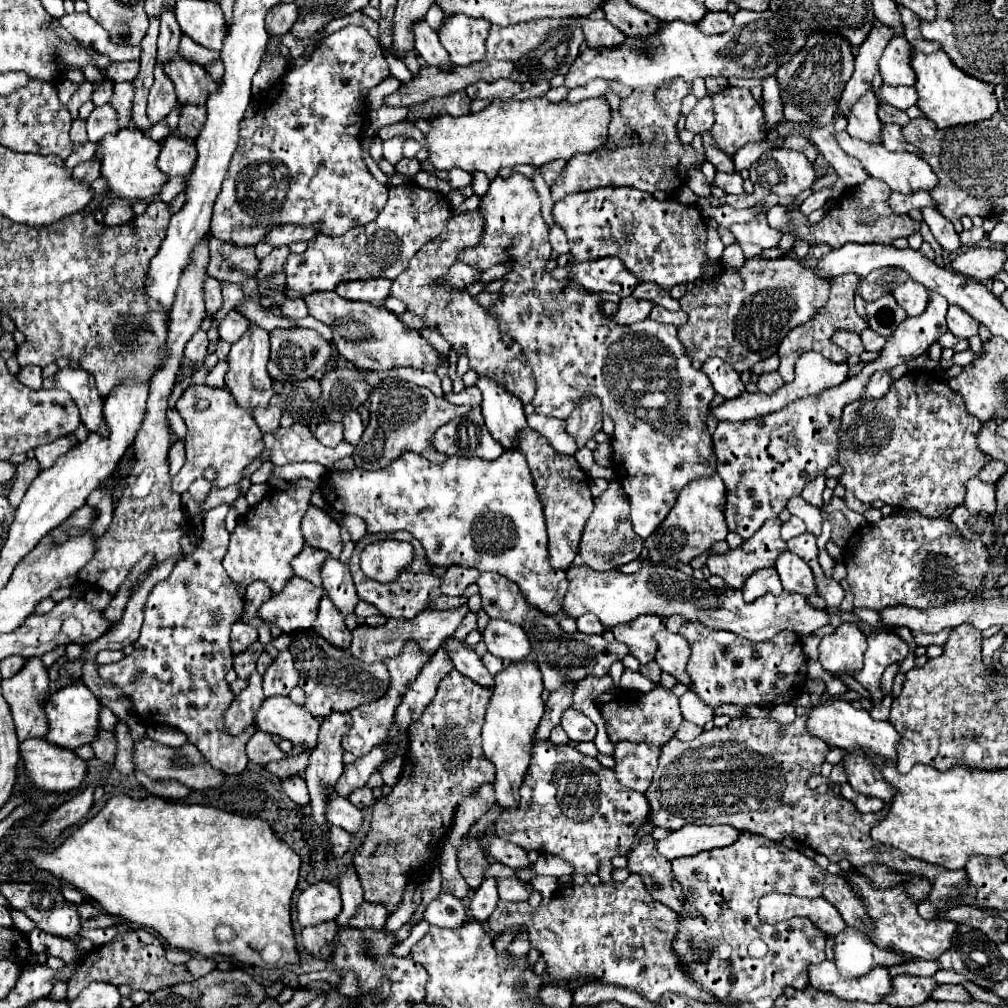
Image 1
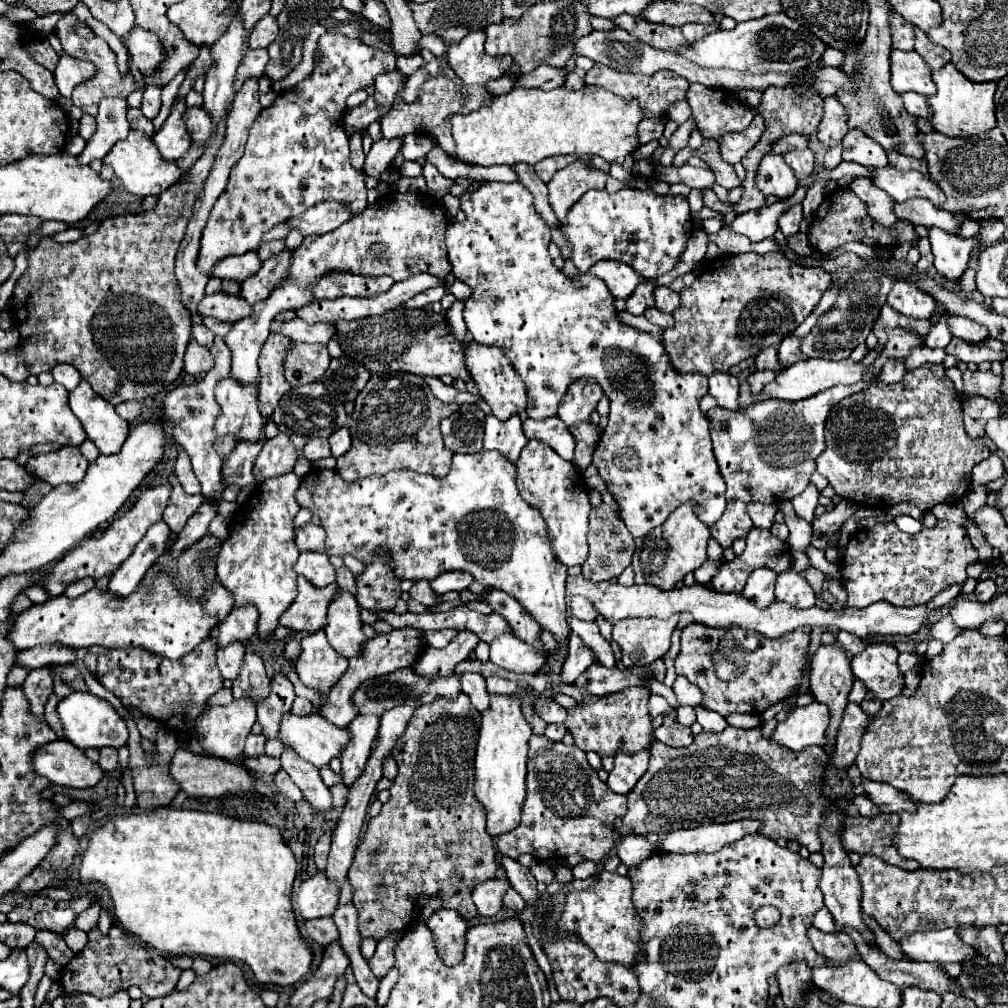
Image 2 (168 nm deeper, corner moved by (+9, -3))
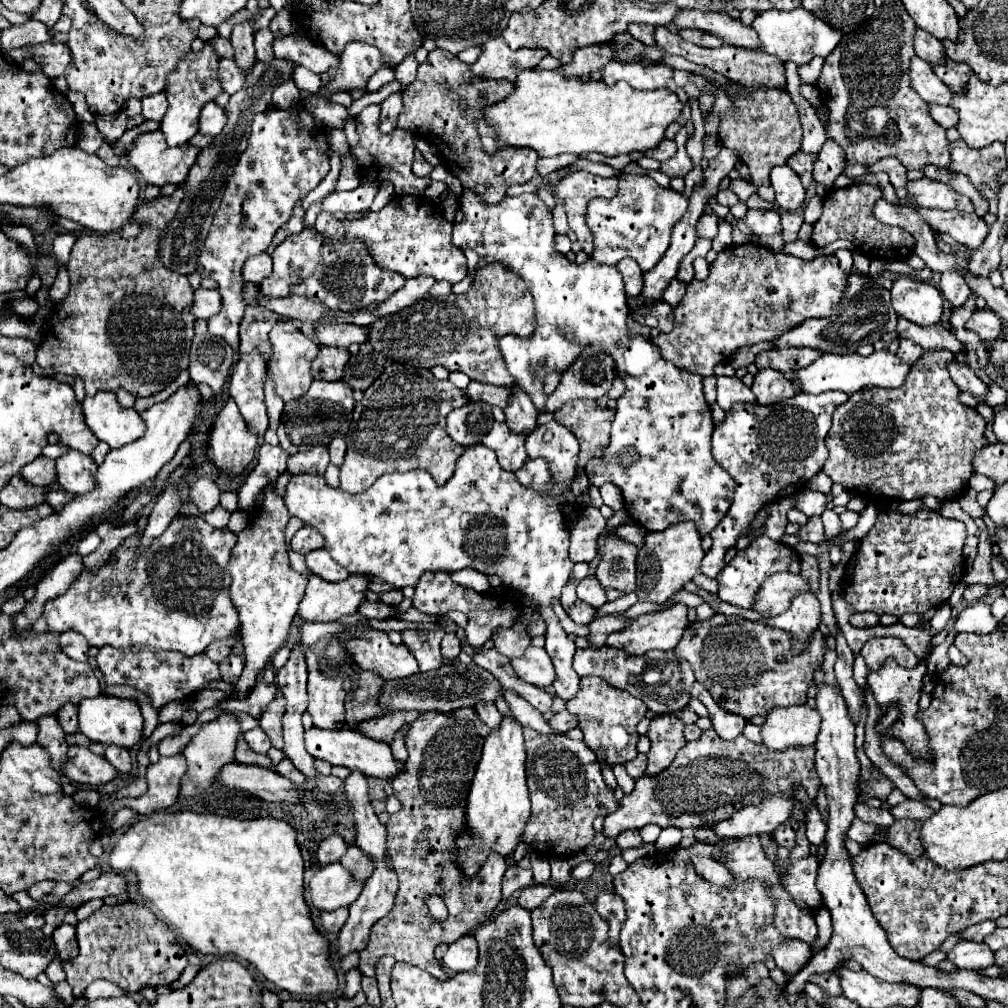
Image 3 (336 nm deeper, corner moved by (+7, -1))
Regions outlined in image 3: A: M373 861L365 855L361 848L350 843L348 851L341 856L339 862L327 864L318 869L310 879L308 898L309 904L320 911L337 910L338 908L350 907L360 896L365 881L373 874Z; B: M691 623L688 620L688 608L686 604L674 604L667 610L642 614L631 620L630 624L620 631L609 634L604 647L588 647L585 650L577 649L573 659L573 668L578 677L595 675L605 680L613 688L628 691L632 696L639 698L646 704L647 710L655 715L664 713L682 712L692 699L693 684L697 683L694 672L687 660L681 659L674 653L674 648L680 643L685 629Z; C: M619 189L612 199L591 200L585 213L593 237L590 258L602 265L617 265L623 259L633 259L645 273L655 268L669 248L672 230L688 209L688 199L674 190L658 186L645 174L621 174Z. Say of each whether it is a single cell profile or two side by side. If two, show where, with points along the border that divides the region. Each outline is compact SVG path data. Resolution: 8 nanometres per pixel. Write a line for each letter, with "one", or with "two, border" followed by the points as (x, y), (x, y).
A: two, border (338, 862), (358, 879), (364, 881)
B: two, border (605, 645), (621, 648), (631, 655), (641, 655), (655, 648), (672, 650)
C: one

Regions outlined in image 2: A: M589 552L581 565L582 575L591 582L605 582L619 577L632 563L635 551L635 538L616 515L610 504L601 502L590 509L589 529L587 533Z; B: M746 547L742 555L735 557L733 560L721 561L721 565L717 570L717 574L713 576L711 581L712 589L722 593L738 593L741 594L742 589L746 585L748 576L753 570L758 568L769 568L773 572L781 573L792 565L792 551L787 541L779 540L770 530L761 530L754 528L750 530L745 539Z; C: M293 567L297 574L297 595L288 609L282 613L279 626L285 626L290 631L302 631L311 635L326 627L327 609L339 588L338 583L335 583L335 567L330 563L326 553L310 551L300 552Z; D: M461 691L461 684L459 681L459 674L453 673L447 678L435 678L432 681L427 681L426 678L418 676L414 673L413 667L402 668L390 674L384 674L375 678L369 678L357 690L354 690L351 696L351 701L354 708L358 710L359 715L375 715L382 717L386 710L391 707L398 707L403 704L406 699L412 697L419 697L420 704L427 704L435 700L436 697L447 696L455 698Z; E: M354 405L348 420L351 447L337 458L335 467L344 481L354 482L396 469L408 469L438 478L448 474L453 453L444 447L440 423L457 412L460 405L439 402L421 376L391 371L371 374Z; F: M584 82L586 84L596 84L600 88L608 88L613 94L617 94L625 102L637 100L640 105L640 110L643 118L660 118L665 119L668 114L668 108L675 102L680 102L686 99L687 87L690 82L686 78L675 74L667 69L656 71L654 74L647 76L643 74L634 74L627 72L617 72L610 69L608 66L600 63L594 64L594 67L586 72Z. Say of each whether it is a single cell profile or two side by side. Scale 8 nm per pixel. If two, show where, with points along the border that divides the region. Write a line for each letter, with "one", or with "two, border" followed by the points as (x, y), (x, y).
A: one
B: one
C: two, border (297, 575), (305, 577), (316, 586), (334, 583)
D: one
E: one
F: one

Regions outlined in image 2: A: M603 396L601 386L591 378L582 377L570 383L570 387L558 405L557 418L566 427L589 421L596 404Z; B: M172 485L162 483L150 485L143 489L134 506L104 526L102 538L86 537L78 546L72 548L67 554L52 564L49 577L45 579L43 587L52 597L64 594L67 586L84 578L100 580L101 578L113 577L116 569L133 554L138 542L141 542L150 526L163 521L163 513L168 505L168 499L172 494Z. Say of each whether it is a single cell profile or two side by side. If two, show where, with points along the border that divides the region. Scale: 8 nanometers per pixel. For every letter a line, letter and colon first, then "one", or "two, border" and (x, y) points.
A: one
B: one

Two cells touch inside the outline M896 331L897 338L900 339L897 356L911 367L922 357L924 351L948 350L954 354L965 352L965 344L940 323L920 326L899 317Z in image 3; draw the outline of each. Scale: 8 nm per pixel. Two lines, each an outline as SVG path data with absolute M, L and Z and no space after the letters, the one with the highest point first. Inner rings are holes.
M899 317L896 331L898 339L907 339L919 344L924 351L948 350L954 354L965 352L965 344L957 340L954 333L946 330L940 323L920 326Z
M900 339L899 348L897 349L897 356L899 356L902 361L907 362L912 367L913 364L922 357L924 349L919 347L919 344L915 344L907 339Z

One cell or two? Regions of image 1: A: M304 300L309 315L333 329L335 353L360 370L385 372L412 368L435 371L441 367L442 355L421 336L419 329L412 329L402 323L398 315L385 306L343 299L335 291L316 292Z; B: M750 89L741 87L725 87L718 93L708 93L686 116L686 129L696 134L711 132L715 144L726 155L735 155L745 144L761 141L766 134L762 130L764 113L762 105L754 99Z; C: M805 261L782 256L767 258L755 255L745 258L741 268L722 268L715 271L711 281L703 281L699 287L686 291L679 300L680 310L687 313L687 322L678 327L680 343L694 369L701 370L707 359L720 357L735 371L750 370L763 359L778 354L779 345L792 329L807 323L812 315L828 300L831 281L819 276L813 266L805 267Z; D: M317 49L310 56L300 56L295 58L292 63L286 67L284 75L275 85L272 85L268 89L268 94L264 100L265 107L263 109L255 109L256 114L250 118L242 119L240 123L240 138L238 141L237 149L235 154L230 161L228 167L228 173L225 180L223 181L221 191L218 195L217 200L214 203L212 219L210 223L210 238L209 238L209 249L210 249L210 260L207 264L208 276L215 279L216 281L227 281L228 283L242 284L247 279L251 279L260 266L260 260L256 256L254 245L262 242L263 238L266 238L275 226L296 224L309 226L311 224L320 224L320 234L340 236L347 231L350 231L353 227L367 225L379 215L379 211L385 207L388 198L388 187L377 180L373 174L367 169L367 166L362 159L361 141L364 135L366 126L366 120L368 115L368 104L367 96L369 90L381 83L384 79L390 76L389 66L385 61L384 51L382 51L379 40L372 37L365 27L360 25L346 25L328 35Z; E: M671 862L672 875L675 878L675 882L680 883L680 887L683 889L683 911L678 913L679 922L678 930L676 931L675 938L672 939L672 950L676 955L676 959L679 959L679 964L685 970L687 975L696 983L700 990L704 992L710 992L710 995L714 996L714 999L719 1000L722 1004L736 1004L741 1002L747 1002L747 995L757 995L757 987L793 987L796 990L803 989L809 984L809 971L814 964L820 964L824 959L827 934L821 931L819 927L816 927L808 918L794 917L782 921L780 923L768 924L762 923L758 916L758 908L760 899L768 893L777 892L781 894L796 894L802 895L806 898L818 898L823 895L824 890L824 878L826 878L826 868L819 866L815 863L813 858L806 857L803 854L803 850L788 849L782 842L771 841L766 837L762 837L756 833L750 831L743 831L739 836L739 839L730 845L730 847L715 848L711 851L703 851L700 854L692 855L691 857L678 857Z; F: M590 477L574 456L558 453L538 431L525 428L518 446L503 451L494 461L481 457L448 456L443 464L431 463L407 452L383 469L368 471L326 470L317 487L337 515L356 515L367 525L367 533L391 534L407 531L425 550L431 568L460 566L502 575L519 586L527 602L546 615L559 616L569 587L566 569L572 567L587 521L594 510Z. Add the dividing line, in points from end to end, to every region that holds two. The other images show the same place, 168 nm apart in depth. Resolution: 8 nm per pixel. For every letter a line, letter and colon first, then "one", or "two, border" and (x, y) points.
A: one
B: two, border (708, 96), (707, 98), (711, 102), (714, 116), (710, 131)
C: one
D: two, border (210, 236), (215, 236), (221, 241), (229, 242), (232, 245), (253, 246)
E: one
F: two, border (516, 448), (525, 456), (532, 483), (542, 505), (548, 559), (553, 566), (565, 570)

